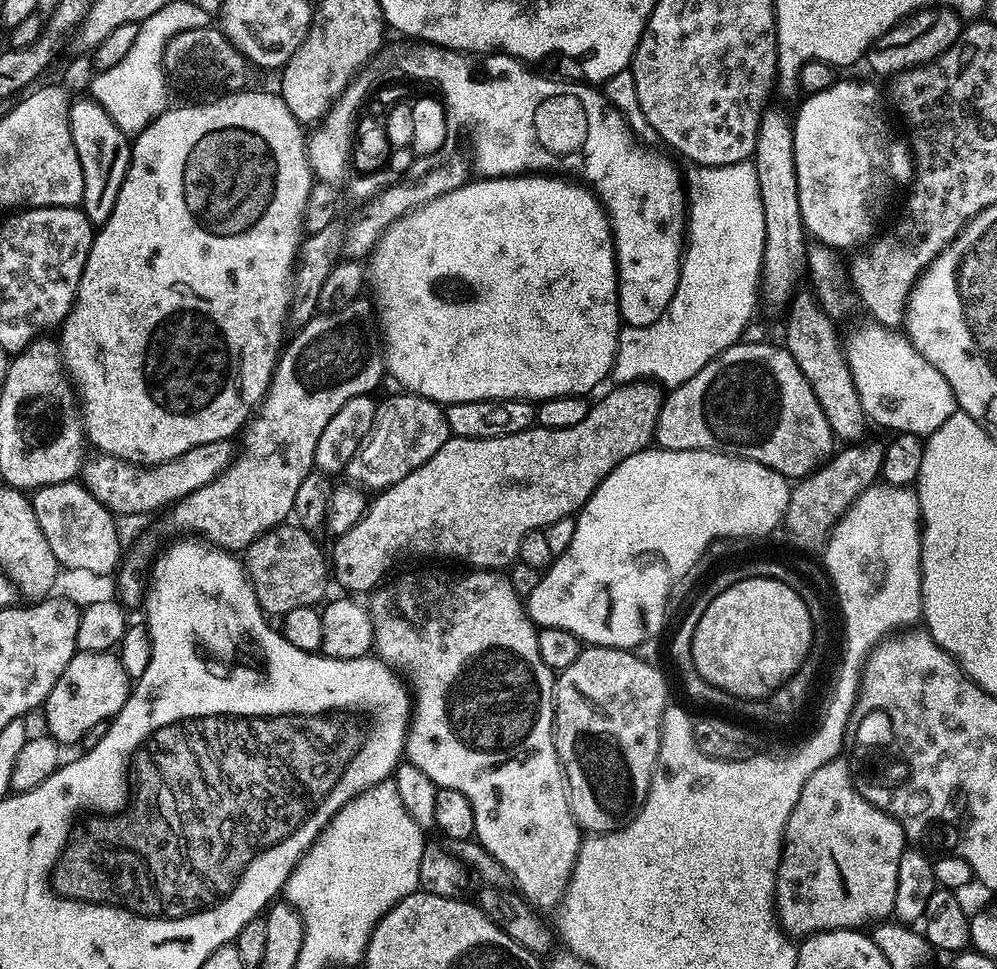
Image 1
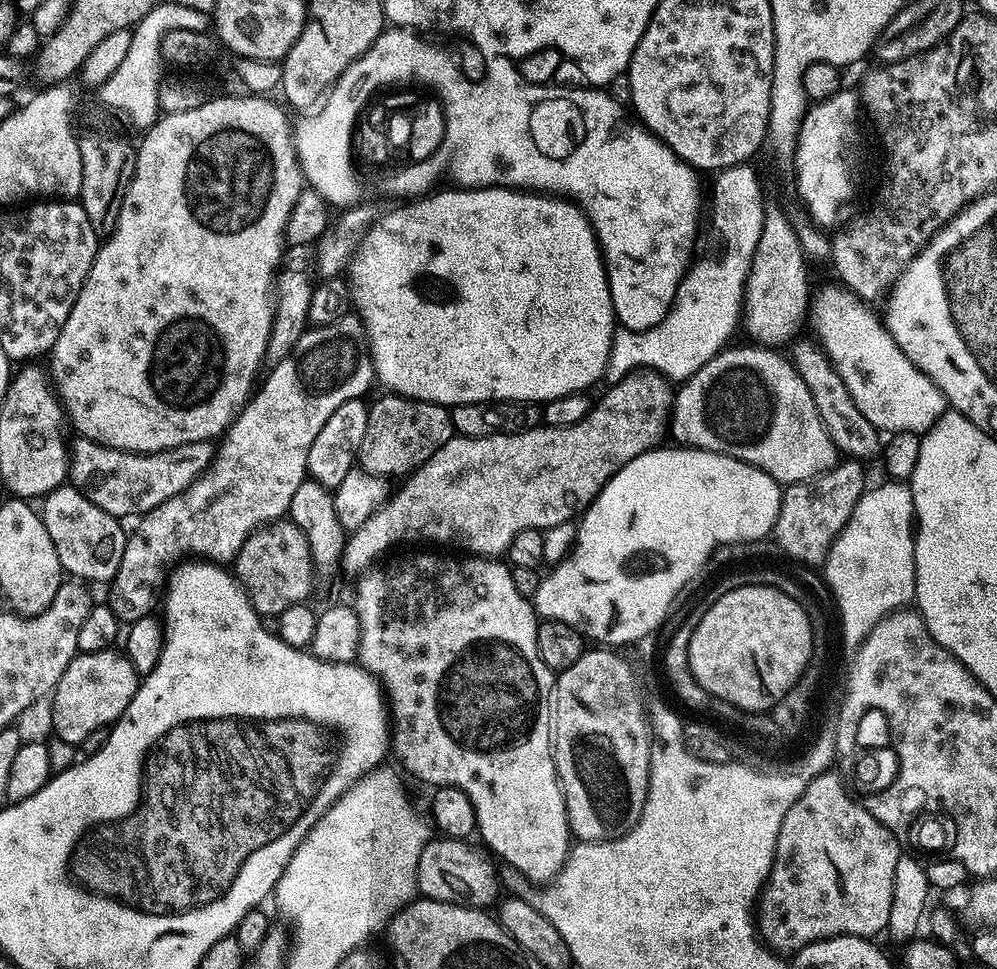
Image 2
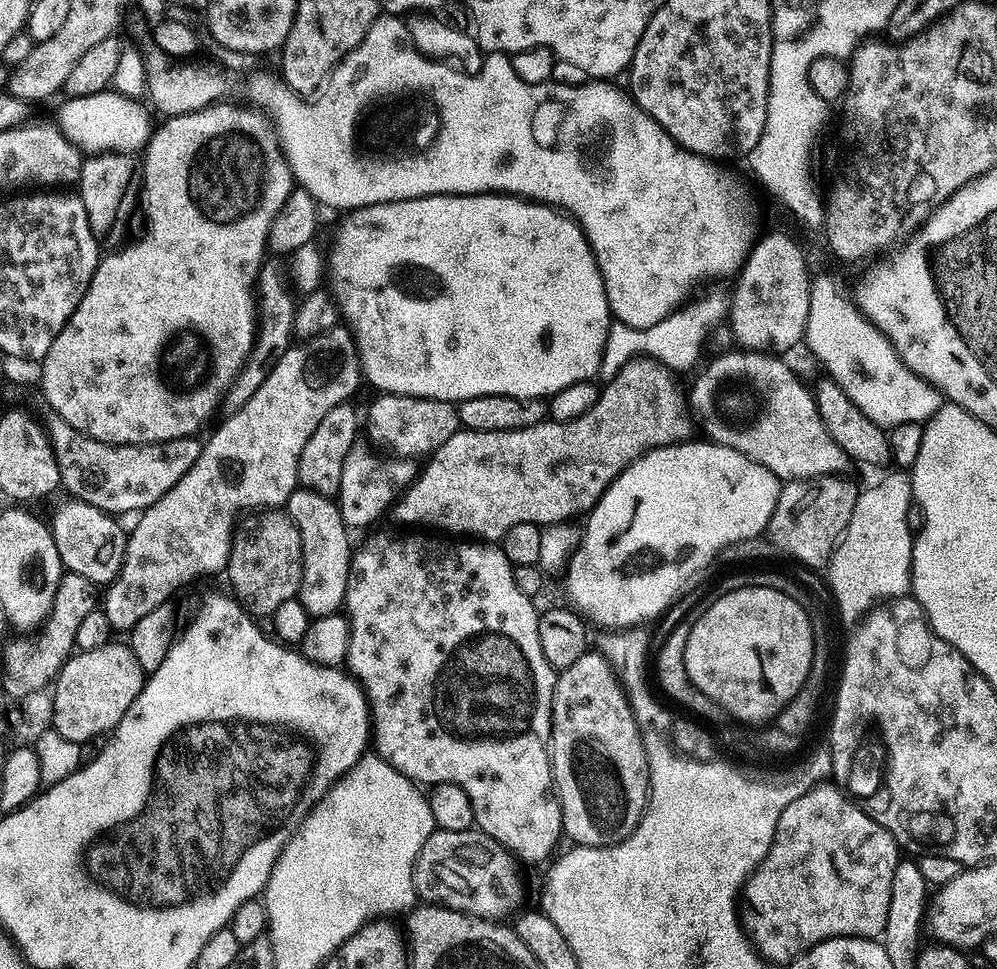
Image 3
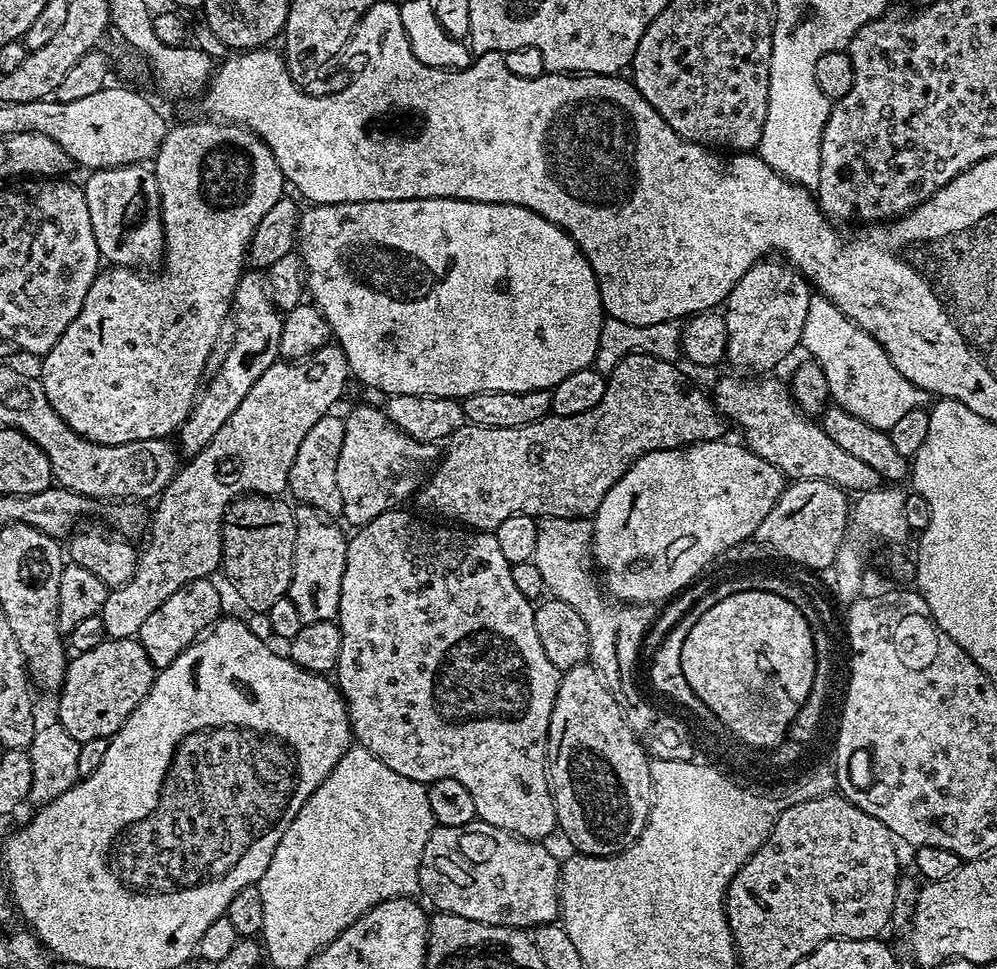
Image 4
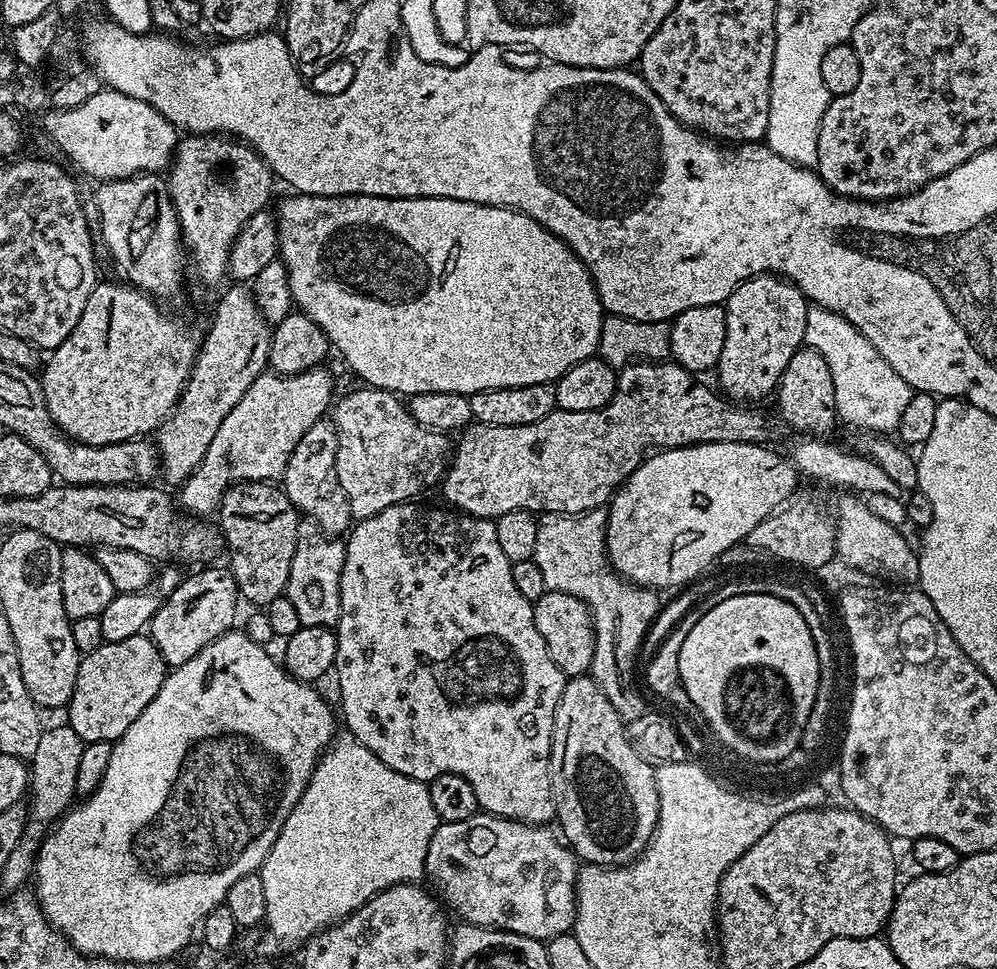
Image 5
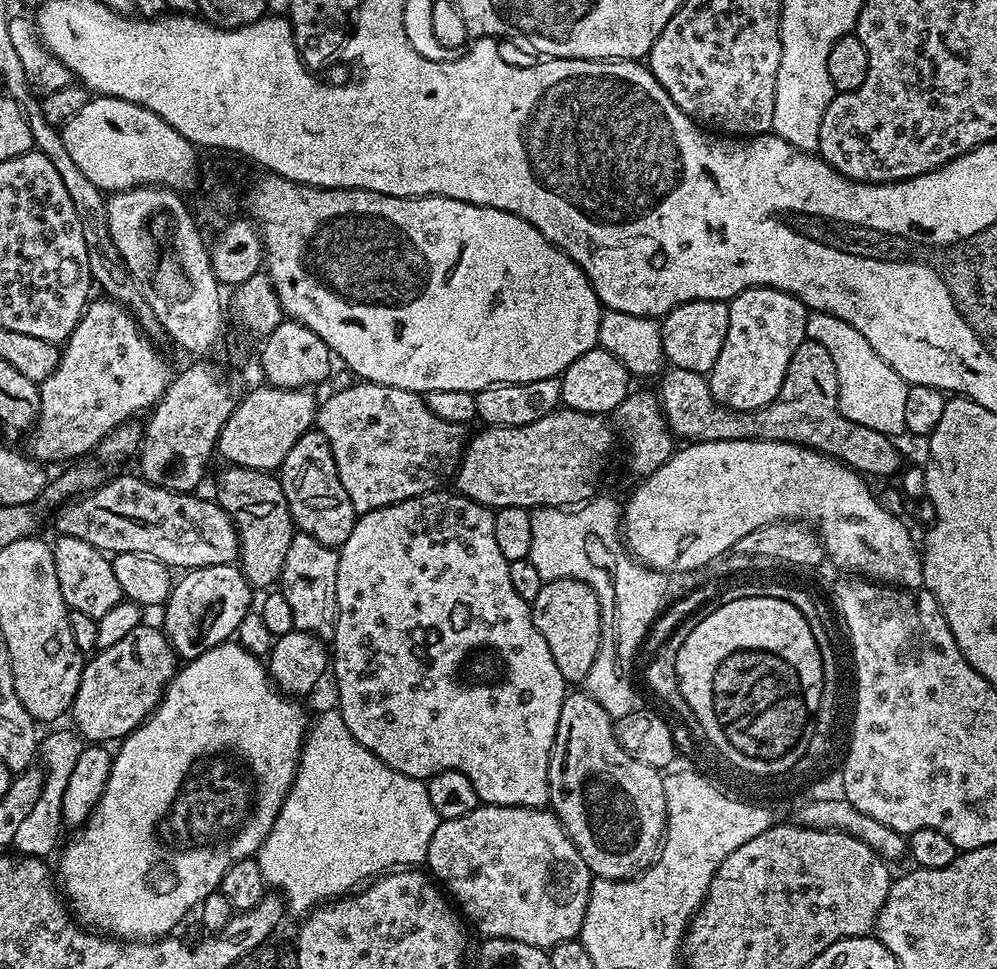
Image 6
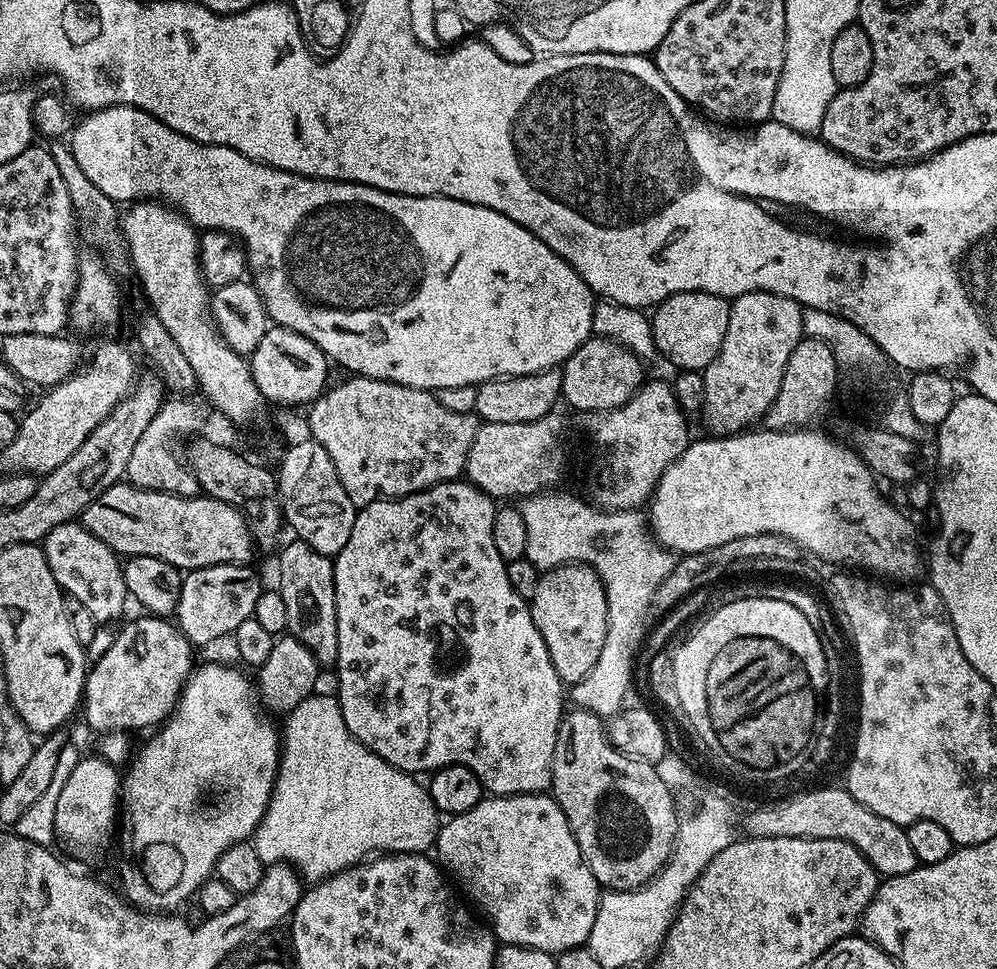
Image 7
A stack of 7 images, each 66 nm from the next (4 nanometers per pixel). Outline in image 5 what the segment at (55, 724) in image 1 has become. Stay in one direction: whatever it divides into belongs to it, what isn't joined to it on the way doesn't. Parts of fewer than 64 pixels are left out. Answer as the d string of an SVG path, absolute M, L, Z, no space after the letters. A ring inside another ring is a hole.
M141 634L122 638L122 642L103 643L87 653L78 666L72 696L68 699L67 725L85 744L107 740L115 742L123 732L146 710L164 684L166 663L151 636Z

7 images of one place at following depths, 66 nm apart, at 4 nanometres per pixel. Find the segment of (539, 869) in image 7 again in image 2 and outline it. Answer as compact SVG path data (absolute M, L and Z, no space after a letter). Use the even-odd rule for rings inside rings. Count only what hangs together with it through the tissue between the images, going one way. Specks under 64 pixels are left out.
M429 839L418 858L416 887L419 895L430 900L445 900L448 904L487 909L487 904L496 896L496 868L492 865L493 857L484 852L479 852L468 840Z

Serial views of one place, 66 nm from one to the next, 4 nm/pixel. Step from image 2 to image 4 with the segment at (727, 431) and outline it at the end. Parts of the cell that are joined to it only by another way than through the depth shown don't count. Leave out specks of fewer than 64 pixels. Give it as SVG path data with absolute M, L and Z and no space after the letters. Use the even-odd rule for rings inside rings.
M732 374L736 376L724 376L716 384L714 391L714 403L721 416L732 420L738 427L744 431L742 437L743 443L754 454L766 458L774 467L782 473L789 481L793 480L825 480L831 484L836 484L849 494L859 494L869 492L875 488L881 487L882 481L878 470L866 466L866 462L861 462L858 458L846 454L826 434L826 430L813 417L807 415L796 405L796 400L792 396L789 385L780 380L775 380L775 375L768 374L763 378L748 378L752 380L743 380L743 375Z

